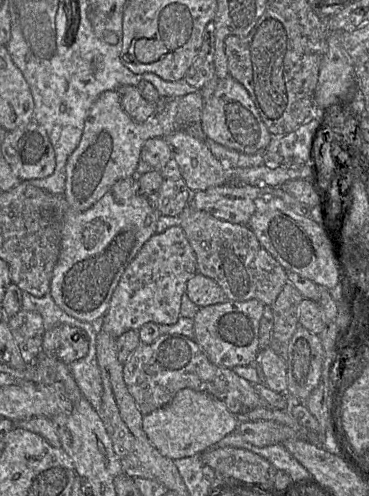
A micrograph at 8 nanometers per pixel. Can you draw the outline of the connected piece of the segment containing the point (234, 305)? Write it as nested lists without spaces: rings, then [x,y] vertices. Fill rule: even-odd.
[[[257,300],[229,301],[200,308],[194,320],[194,341],[220,368],[249,366],[260,352],[259,326],[265,305]]]

